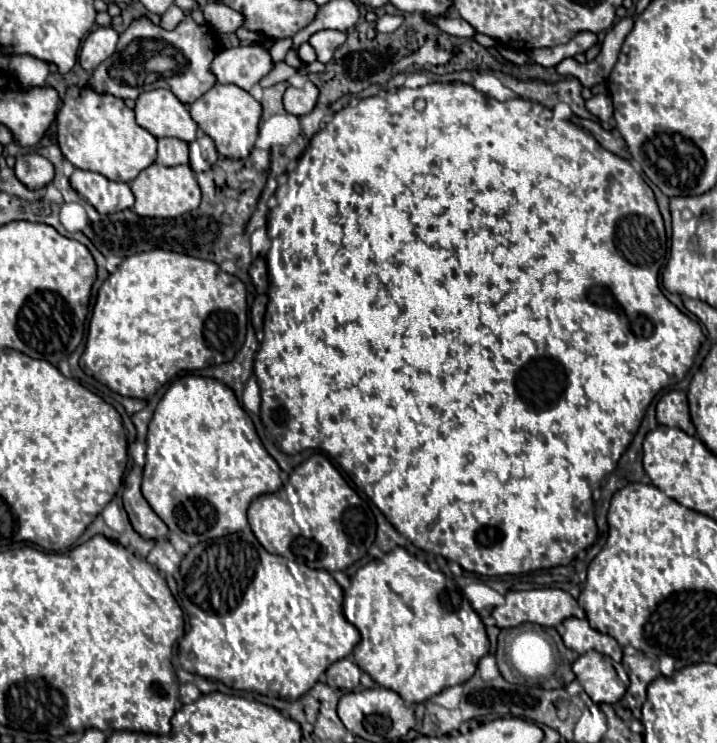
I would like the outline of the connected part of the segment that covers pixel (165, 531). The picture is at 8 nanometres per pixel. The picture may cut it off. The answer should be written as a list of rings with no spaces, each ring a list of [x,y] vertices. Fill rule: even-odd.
[[[130,470],[124,482],[124,510],[128,512],[132,528],[148,540],[170,538],[170,528],[154,514],[150,504],[144,500],[140,492],[142,470]]]

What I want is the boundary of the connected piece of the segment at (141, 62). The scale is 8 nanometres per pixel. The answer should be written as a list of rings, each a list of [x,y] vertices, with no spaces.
[[[190,14],[172,32],[152,24],[148,18],[142,18],[132,22],[120,34],[116,52],[90,74],[88,86],[98,94],[112,94],[122,100],[134,100],[146,90],[170,88],[180,102],[192,104],[216,84],[212,72],[208,72],[216,48],[214,30],[208,26],[198,26]]]

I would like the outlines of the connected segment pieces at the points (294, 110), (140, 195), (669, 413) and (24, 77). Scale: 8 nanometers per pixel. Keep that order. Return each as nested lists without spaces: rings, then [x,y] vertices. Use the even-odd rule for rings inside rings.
[[[310,80],[302,88],[288,86],[288,90],[284,92],[284,108],[286,108],[286,112],[290,112],[294,116],[310,114],[316,106],[318,94],[320,94],[318,88]]]
[[[152,164],[136,180],[130,182],[130,188],[132,188],[132,194],[136,198],[132,210],[138,216],[176,218],[180,214],[186,214],[186,212],[198,208],[198,204],[200,204],[200,186],[198,186],[190,166],[166,168],[160,164]]]
[[[680,390],[666,392],[656,404],[656,418],[658,418],[658,424],[680,428],[686,434],[696,432],[692,424],[686,392],[680,392]]]
[[[16,54],[16,56],[12,56],[10,64],[12,64],[12,70],[14,70],[14,76],[26,88],[44,86],[46,76],[48,76],[48,64],[44,60],[32,58],[28,54]]]

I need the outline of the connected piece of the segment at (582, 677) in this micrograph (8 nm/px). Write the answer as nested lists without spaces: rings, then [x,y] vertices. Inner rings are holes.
[[[586,652],[574,664],[572,672],[584,692],[596,704],[614,704],[624,696],[630,684],[621,663],[599,652]]]

